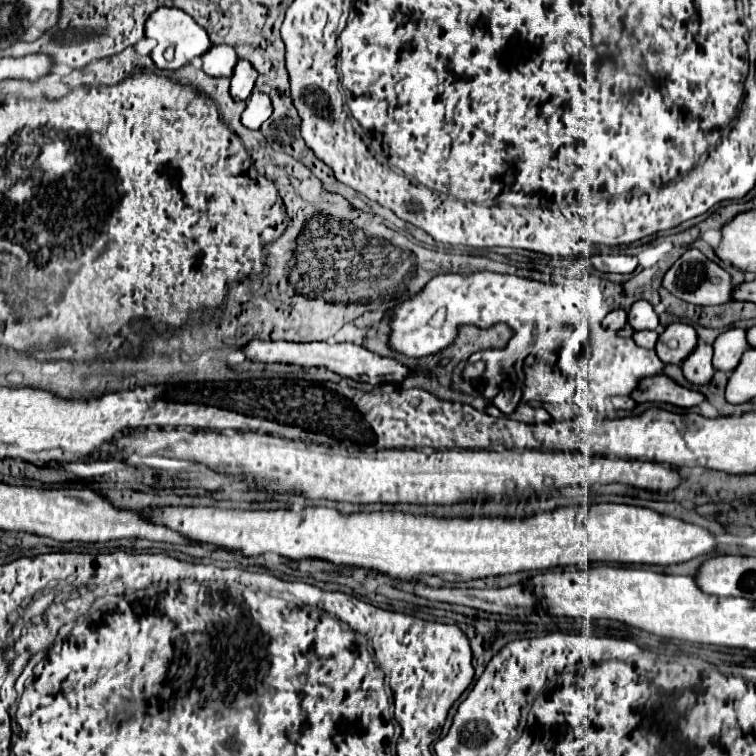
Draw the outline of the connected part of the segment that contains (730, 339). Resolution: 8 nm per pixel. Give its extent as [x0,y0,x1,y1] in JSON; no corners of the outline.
[712,329,748,373]

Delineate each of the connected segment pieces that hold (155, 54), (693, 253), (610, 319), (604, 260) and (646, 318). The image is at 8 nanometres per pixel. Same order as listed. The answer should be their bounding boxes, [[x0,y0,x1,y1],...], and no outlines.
[[144,7,212,71],[662,249,730,305],[602,309,626,331],[590,255,638,273],[628,301,658,331]]

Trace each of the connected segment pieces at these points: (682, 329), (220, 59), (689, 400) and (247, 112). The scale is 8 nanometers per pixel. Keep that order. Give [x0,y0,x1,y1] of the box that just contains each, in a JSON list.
[[656,323,696,363],[202,45,238,77],[630,375,704,407],[242,91,272,129]]

